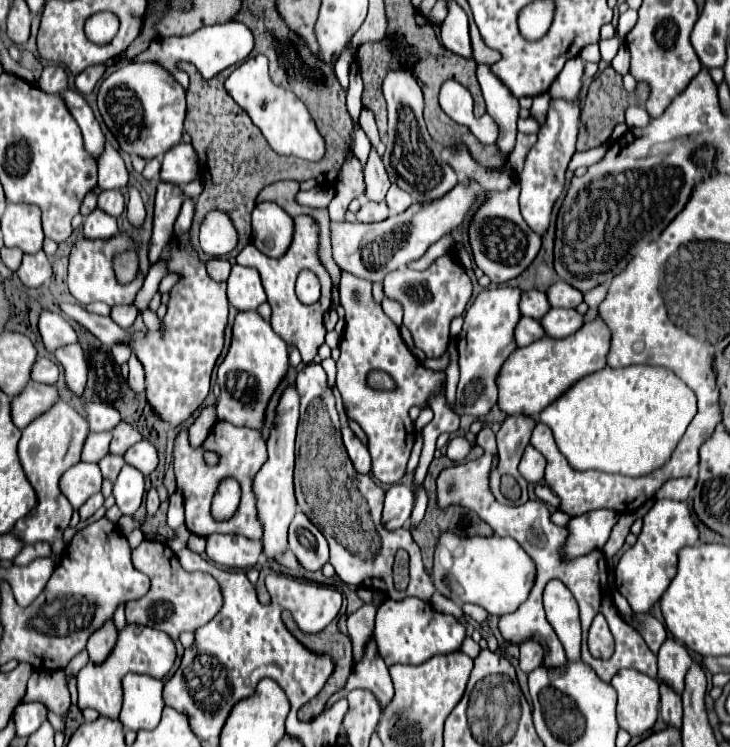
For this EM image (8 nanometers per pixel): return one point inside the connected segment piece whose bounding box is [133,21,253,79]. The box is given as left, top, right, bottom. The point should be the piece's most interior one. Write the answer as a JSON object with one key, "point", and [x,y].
{"point":[211,49]}

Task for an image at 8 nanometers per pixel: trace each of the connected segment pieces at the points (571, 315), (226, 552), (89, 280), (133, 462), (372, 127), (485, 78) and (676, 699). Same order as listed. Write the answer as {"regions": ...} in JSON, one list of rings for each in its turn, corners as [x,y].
{"regions":[[[[549,309],[539,323],[547,337],[563,339],[583,325],[583,315],[579,315],[575,309]]],[[[209,535],[207,537],[207,555],[211,561],[231,567],[247,569],[259,561],[263,553],[263,543],[239,535]]],[[[117,235],[113,241],[77,241],[75,247],[71,249],[71,255],[69,255],[69,277],[67,277],[67,285],[69,285],[69,293],[81,303],[81,305],[89,305],[91,301],[101,301],[101,303],[107,303],[107,305],[129,305],[133,303],[137,291],[141,289],[143,285],[143,275],[137,275],[137,279],[133,283],[127,283],[127,285],[119,285],[115,275],[113,275],[113,269],[111,269],[111,263],[113,263],[113,255],[115,253],[121,253],[129,247],[133,247],[133,239],[129,235]]],[[[139,441],[139,443],[131,445],[131,447],[125,451],[123,459],[125,459],[131,467],[139,469],[145,477],[147,477],[147,475],[157,467],[157,463],[159,463],[159,459],[157,459],[157,449],[155,449],[149,441]]],[[[363,109],[359,123],[361,123],[363,131],[367,133],[369,141],[371,141],[371,143],[375,145],[375,149],[379,151],[379,155],[383,155],[383,153],[385,153],[385,145],[383,145],[383,141],[379,139],[379,131],[377,131],[377,125],[375,125],[375,115],[373,115],[369,109]]],[[[481,63],[477,65],[477,81],[481,85],[481,91],[487,103],[487,113],[499,125],[497,145],[501,147],[501,153],[509,155],[515,147],[519,103],[507,89],[507,85],[491,71],[489,65],[481,65]]],[[[661,687],[661,717],[667,723],[667,727],[681,729],[681,717],[683,717],[681,697],[673,695],[673,691],[665,687]]]]}

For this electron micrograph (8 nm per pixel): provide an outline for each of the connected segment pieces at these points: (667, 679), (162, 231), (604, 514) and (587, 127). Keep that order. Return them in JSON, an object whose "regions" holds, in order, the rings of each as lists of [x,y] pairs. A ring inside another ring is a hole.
{"regions":[[[[665,641],[659,649],[659,675],[657,679],[671,687],[675,693],[683,693],[685,689],[685,675],[693,665],[693,659],[687,647],[679,641]]],[[[159,183],[153,209],[153,235],[149,241],[149,267],[159,259],[165,243],[173,237],[173,223],[183,203],[181,187],[171,183]]],[[[595,509],[585,515],[573,517],[567,523],[569,535],[565,545],[561,547],[561,555],[565,555],[565,559],[569,561],[573,557],[587,555],[595,549],[603,549],[615,523],[617,523],[617,513],[605,509]]],[[[605,67],[589,85],[587,89],[587,97],[585,97],[585,105],[581,111],[581,129],[579,129],[579,139],[577,139],[577,149],[579,151],[587,151],[591,147],[599,147],[603,143],[609,141],[611,131],[617,123],[625,121],[625,109],[631,105],[629,99],[635,97],[647,97],[645,93],[645,85],[637,85],[637,89],[633,93],[625,91],[623,83],[621,83],[621,75],[613,69],[613,67]]]]}

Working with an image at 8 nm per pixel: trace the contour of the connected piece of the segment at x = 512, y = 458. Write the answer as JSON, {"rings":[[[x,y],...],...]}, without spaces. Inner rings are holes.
{"rings":[[[519,415],[519,417],[507,417],[497,433],[499,463],[497,469],[490,474],[490,489],[500,503],[522,505],[527,501],[527,481],[519,475],[517,465],[521,461],[525,447],[529,445],[529,437],[531,437],[533,427],[535,427],[535,421],[531,417]],[[503,475],[515,477],[517,483],[521,485],[523,495],[519,501],[511,502],[502,495],[500,480]]]}

